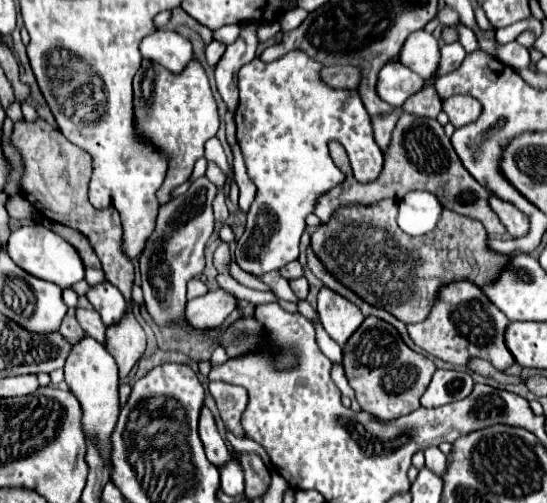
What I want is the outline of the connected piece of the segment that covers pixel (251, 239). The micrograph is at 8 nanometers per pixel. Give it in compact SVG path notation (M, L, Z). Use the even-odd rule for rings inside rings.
M288 52L286 56L264 64L260 58L240 68L238 74L238 90L240 104L236 110L236 140L242 148L242 156L248 168L248 176L258 188L256 200L248 212L248 224L244 234L236 244L236 264L252 274L262 276L272 270L280 270L284 264L298 258L298 242L306 228L304 220L312 214L316 200L332 190L334 186L346 180L346 174L336 168L328 154L328 142L338 140L348 152L352 174L358 182L372 182L380 174L382 168L382 150L374 142L370 116L360 104L360 96L356 90L334 90L326 84L320 84L318 70L322 64L304 56L304 52Z

